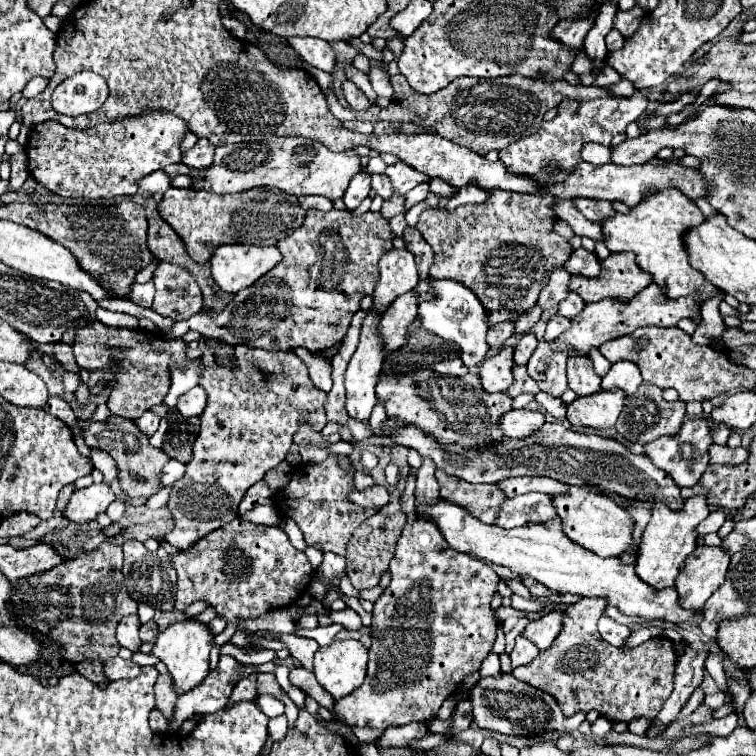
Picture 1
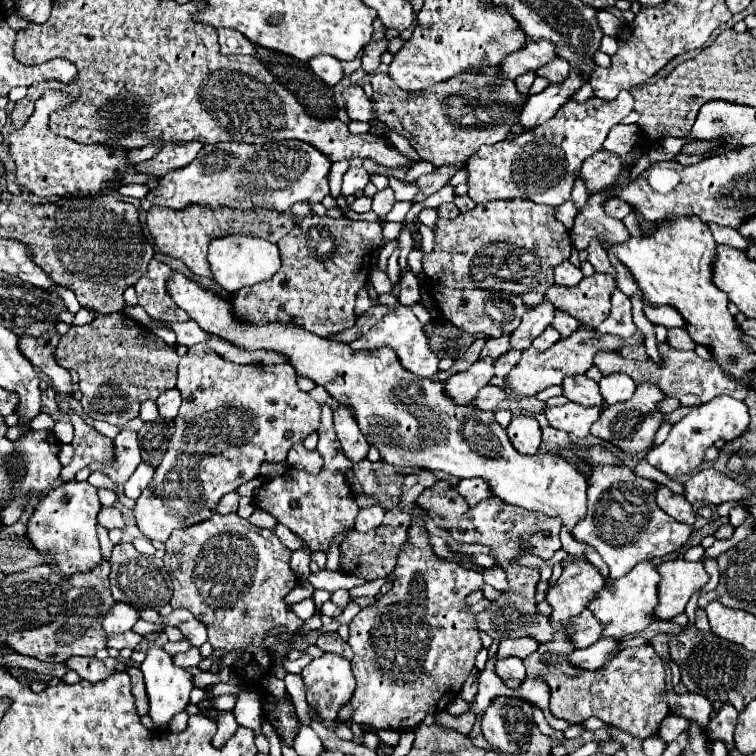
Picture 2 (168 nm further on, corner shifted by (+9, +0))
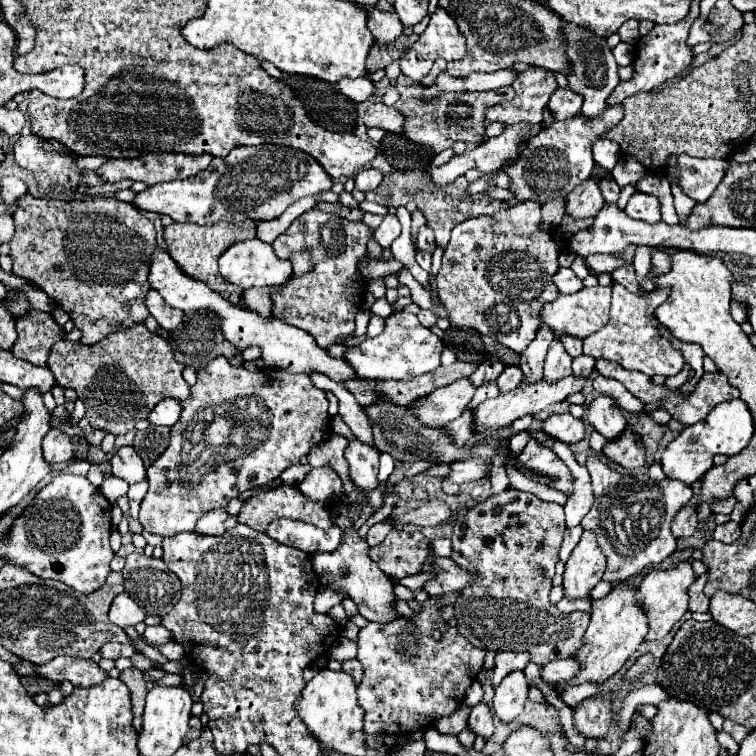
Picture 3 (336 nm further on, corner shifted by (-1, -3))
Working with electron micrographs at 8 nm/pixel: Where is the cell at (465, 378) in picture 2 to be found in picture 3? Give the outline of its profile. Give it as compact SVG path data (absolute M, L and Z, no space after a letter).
M461 379L447 387L439 387L429 395L419 397L411 407L411 413L425 427L431 427L431 429L443 427L445 423L449 423L451 419L457 419L463 413L473 393L475 393L475 387L471 387L467 379Z

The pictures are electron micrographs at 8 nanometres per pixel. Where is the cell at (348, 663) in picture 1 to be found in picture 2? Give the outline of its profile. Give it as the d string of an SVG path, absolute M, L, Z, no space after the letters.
M323 654L321 658L315 658L311 660L303 672L303 682L305 682L305 688L307 688L307 702L319 712L321 720L325 722L327 728L333 726L333 722L337 720L337 712L343 704L349 702L349 698L353 696L353 690L355 690L355 678L353 678L353 672L351 672L351 662L341 656L341 654Z

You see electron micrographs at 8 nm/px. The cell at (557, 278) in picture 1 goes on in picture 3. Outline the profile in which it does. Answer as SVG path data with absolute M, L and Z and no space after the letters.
M545 327L537 331L535 339L527 345L527 349L521 353L521 365L519 369L523 371L523 383L537 383L543 377L543 359L545 353L551 345L555 337L551 335L551 331L547 331Z

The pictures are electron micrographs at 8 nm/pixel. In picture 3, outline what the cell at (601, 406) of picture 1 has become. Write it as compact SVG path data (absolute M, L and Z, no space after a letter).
M571 413L551 415L547 421L543 421L541 427L549 437L563 441L563 443L577 443L585 437L585 425L581 419L575 419Z

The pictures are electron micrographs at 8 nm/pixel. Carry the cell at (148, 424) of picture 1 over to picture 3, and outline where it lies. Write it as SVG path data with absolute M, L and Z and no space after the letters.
M119 447L113 457L111 457L111 465L113 465L113 475L119 479L125 479L129 485L145 481L145 465L143 459L139 459L137 451L133 447Z

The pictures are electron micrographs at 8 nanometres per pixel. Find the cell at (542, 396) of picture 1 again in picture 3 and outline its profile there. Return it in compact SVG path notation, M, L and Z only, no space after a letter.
M496 381L484 383L481 387L477 388L466 409L473 409L478 404L482 403L485 399L497 397L499 394L500 393L496 385Z

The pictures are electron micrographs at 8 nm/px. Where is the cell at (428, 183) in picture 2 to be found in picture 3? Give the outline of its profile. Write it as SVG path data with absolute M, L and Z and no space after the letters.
M416 210L414 213L411 214L411 241L412 245L416 249L415 239L418 235L418 230L421 226L426 224L425 216L421 213L421 211Z

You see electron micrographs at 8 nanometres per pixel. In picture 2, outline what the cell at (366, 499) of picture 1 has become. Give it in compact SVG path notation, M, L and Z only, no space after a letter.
M379 504L361 508L357 518L355 518L355 530L357 532L369 532L369 530L377 528L381 524L381 520L383 520L383 514L385 514L385 510Z

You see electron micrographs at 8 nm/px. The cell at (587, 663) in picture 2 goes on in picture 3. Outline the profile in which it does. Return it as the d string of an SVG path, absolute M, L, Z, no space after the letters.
M557 659L541 667L541 679L547 683L555 683L555 679L567 681L571 675L575 675L575 663L571 659Z

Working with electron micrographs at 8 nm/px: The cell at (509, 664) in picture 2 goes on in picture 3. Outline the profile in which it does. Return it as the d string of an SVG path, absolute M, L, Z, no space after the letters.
M513 671L511 675L507 675L501 685L495 689L495 697L493 697L493 713L499 721L503 723L511 723L515 721L521 711L523 705L527 701L527 679L523 671Z

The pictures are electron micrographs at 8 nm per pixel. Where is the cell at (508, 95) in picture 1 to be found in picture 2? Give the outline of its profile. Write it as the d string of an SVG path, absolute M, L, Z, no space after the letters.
M375 74L371 76L371 86L375 90L371 98L373 116L405 136L419 156L433 166L463 168L483 144L497 144L511 136L523 110L519 104L523 94L517 90L515 82L507 78L497 82L489 80L485 84L453 78L425 92L403 92L393 84L389 74Z

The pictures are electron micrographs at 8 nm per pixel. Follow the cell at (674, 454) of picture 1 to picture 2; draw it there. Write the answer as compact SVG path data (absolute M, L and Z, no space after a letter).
M717 396L713 398L711 402L705 402L697 408L693 408L683 420L679 420L667 440L655 448L651 448L645 458L651 466L655 466L657 470L665 472L667 476L671 478L681 478L681 476L689 476L695 468L701 466L703 462L703 456L705 456L705 450L709 446L713 446L719 438L725 438L725 440L733 440L737 436L741 436L747 426L749 426L749 408L745 402L741 400L735 400L731 396Z

